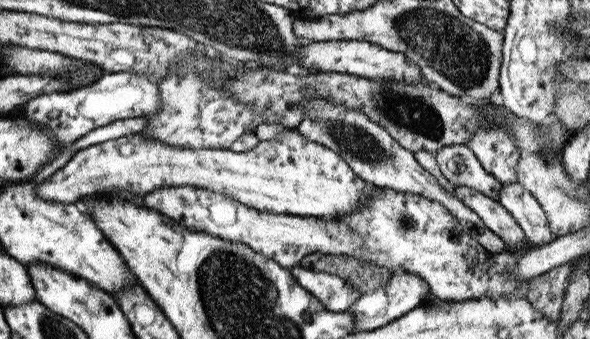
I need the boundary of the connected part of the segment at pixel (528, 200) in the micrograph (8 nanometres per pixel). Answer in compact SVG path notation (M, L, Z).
M520 183L504 184L499 192L498 203L508 211L524 231L525 243L532 248L549 244L555 240L548 219L534 195Z

